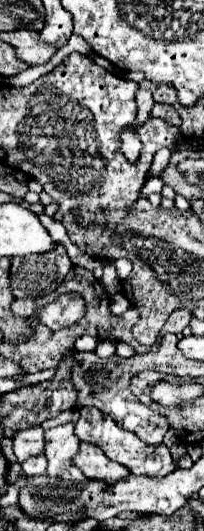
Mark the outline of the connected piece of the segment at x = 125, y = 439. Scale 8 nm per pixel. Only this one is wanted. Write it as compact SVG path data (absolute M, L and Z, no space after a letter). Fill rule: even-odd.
M84 407L84 409L80 409L80 413L82 413L82 417L80 417L80 421L76 423L76 429L74 429L78 439L100 447L108 459L126 465L130 469L130 473L146 475L146 477L164 477L164 475L168 475L168 473L172 473L176 469L176 465L172 461L172 455L170 455L166 445L162 445L162 453L156 453L156 447L150 447L144 441L140 441L136 437L136 433L120 429L112 421L110 415L104 415L94 407Z

